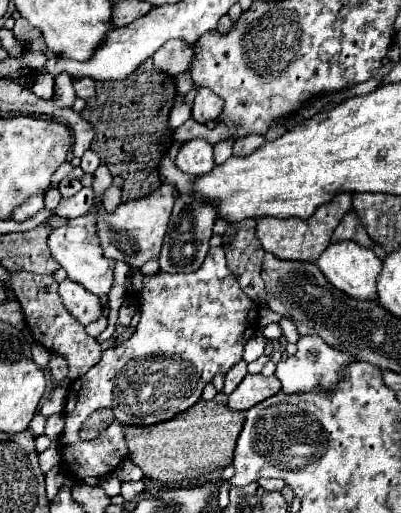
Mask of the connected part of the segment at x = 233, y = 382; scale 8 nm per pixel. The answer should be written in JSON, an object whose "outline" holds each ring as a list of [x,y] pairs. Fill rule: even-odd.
{"outline":[[[241,360],[241,362],[237,362],[237,366],[233,366],[233,370],[229,370],[229,372],[225,374],[223,392],[225,392],[225,394],[231,394],[231,392],[239,386],[239,382],[245,378],[245,374],[247,374],[247,362]]]}

